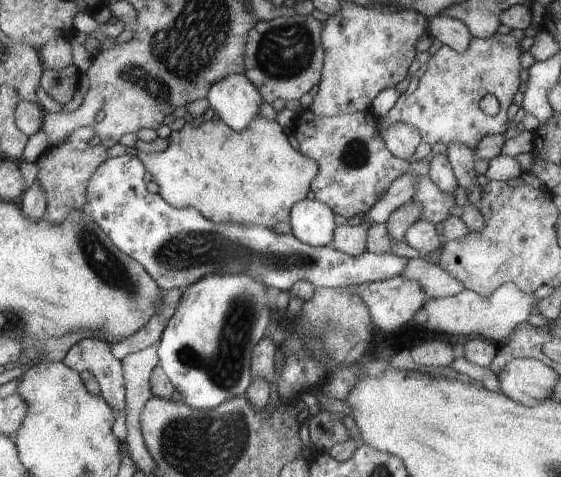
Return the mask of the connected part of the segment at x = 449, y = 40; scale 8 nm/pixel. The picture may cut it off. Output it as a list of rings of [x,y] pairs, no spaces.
[[[433,16],[427,18],[427,34],[433,40],[439,40],[443,46],[449,46],[451,50],[463,54],[467,50],[467,46],[471,44],[471,32],[469,28],[453,18],[443,16]]]

